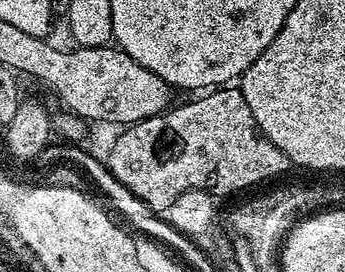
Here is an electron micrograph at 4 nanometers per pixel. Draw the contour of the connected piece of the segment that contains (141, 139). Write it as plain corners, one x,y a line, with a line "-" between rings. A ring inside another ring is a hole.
219,87
200,97
203,97
200,101
191,101
188,105
176,104
157,117
126,126
124,134
107,157
105,164
111,174
126,189
133,191
133,195
148,210
163,211
159,209
169,208
186,189
199,189
195,191
206,191
208,194
235,193
238,189
247,189
266,177
275,177
289,169
287,156
259,132
259,124
253,119
253,111
249,111
249,103
245,103
242,88

